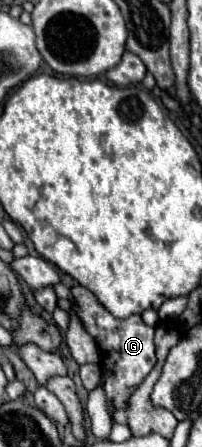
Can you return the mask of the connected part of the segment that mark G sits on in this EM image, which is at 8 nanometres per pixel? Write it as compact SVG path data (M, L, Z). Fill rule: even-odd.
M74 286L72 294L76 298L76 312L78 312L86 332L96 340L96 344L104 356L104 360L102 360L104 370L112 372L110 376L106 376L102 380L102 386L108 394L110 412L112 412L114 408L122 408L126 404L126 400L132 394L132 390L136 388L136 384L140 384L140 380L144 380L148 376L148 372L154 368L154 364L156 364L154 328L146 326L138 314L132 314L122 320L112 316L98 302L98 298L90 290L86 290L84 286Z

